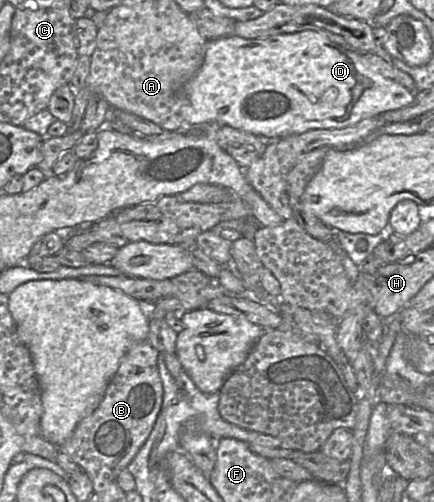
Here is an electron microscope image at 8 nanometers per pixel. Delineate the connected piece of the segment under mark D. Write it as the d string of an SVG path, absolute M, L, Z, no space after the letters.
M314 30L277 34L258 39L247 39L236 35L228 35L209 40L203 65L196 75L187 83L185 93L187 103L181 107L180 113L187 124L218 123L220 125L228 125L236 129L250 132L264 138L283 138L290 135L302 134L312 129L345 128L355 125L363 119L381 117L381 115L388 111L404 108L412 104L415 99L415 92L408 90L393 79L385 77L371 62L368 61L367 58L332 42L325 35Z

